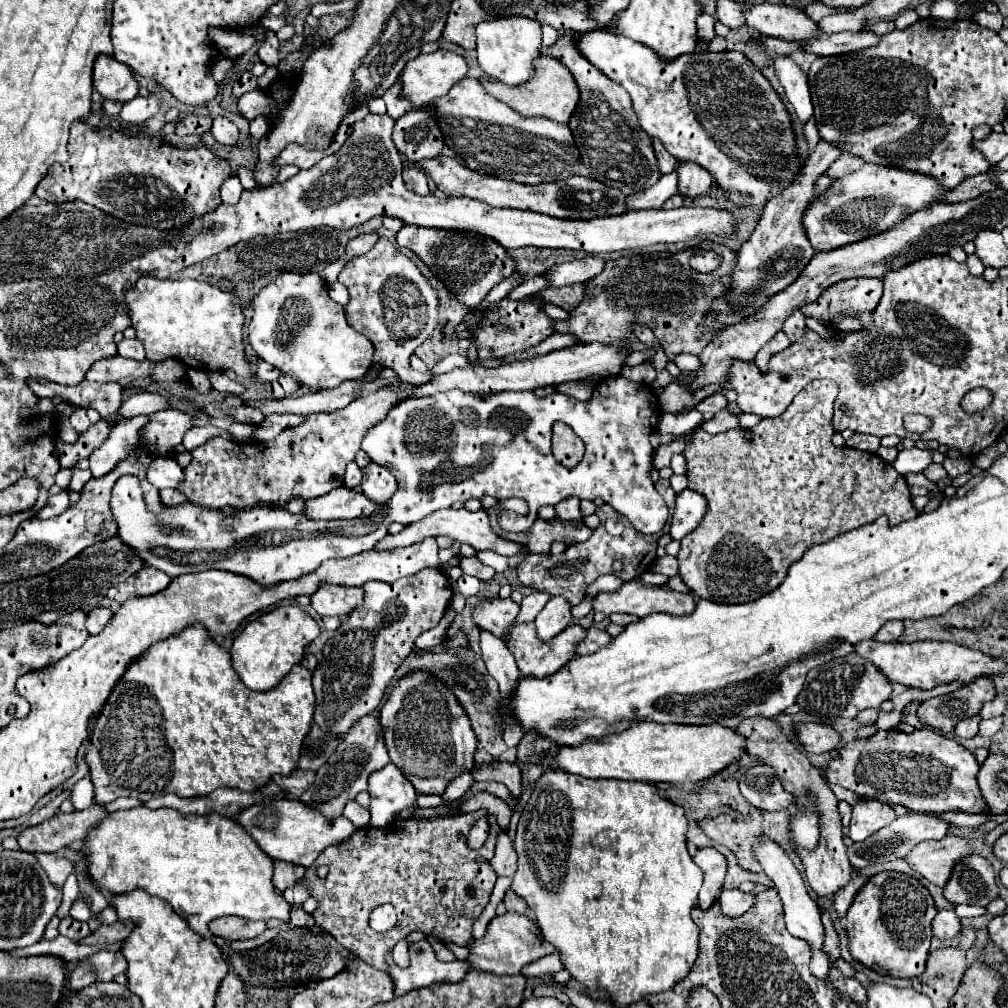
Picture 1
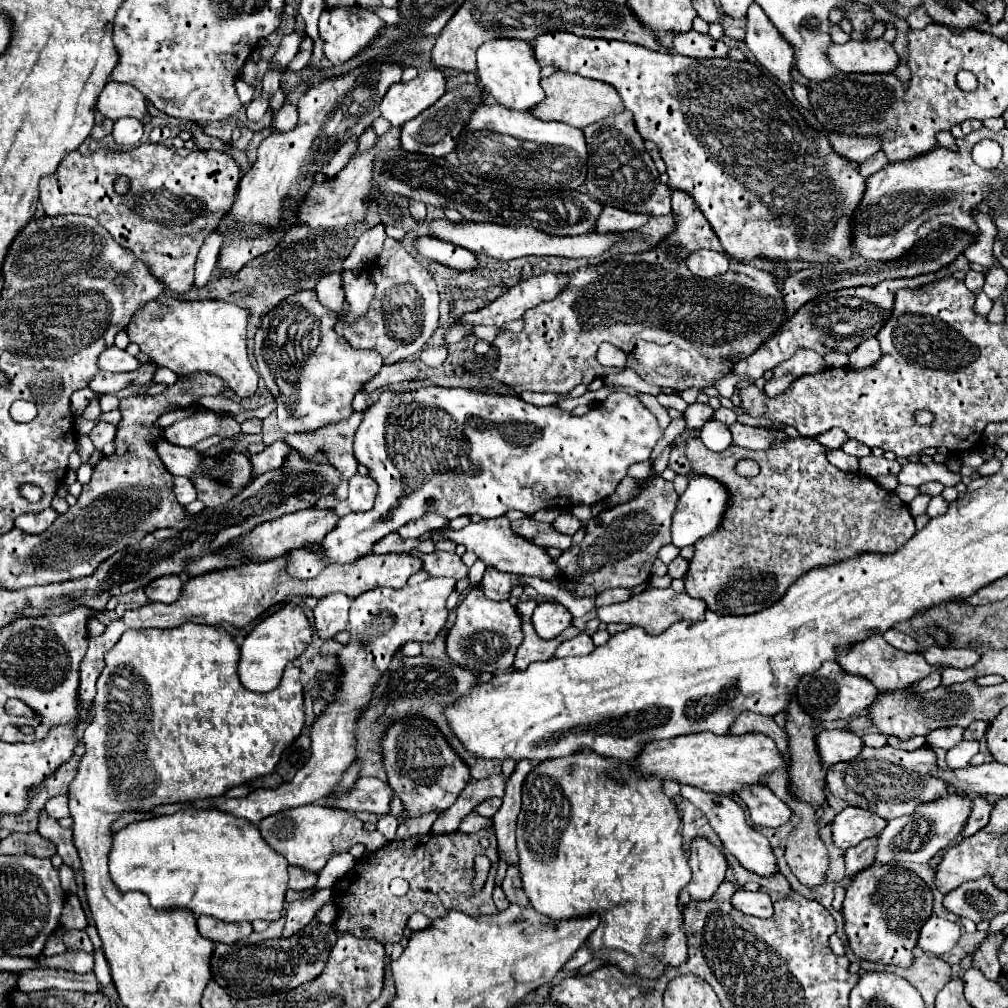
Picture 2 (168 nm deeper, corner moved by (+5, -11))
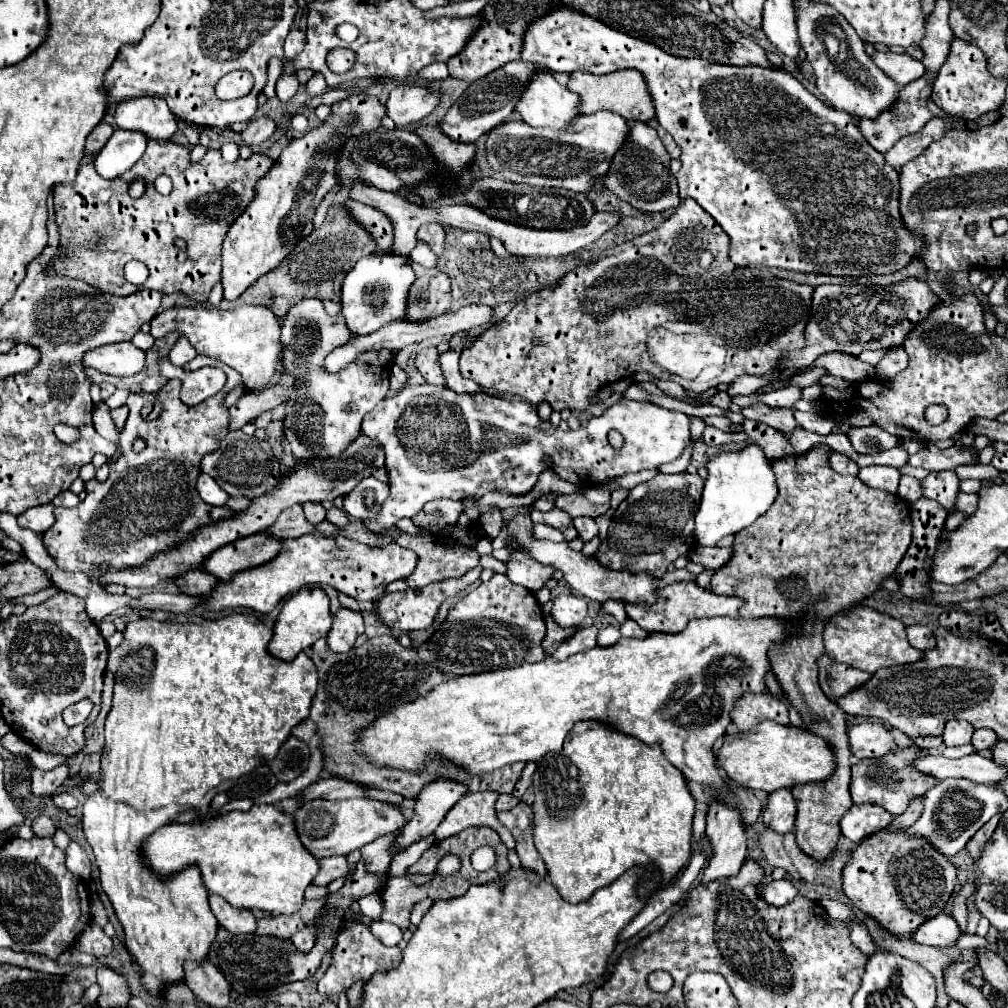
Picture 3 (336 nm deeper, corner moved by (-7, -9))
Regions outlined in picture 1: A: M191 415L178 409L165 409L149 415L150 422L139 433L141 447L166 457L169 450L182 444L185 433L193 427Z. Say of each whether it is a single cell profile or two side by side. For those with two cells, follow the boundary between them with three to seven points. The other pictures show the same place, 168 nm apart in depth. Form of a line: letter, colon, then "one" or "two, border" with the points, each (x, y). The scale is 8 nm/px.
A: one

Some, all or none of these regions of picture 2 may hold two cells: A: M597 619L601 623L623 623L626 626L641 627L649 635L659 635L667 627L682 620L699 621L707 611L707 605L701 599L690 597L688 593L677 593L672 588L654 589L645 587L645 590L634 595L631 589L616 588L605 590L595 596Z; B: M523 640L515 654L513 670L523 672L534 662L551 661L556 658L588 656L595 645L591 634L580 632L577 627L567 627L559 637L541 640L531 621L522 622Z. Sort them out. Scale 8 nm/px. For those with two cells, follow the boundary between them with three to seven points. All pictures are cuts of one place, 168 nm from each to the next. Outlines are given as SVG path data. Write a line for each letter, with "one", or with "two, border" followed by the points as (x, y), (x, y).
A: two, border (633, 594), (624, 600), (614, 601), (597, 608)
B: two, border (581, 632), (566, 639), (555, 650), (555, 656)

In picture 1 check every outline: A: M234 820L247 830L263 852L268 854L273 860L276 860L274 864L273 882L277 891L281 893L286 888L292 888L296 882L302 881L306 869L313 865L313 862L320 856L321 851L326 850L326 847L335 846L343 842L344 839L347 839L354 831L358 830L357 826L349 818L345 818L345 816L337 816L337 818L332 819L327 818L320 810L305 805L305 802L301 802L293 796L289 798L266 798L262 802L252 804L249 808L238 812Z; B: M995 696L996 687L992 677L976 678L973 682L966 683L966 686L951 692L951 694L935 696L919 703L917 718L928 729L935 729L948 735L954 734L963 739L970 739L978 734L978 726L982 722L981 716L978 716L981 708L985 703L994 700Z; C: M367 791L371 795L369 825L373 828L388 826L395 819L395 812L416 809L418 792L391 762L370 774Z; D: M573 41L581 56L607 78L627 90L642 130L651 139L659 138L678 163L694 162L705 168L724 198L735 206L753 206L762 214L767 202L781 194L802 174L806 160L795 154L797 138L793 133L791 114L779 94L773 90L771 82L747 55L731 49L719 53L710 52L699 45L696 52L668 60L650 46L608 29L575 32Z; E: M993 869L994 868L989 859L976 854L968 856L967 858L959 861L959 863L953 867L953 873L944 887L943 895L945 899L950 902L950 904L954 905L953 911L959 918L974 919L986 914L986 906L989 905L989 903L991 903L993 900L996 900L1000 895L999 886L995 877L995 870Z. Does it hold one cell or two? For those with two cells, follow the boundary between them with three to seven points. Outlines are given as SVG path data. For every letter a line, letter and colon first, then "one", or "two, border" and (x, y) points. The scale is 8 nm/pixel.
A: two, border (276, 861), (289, 861), (303, 865), (306, 868)
B: two, border (977, 715), (962, 718), (954, 726), (953, 733)
C: one
D: one
E: two, border (954, 905), (956, 903), (973, 903), (985, 907)

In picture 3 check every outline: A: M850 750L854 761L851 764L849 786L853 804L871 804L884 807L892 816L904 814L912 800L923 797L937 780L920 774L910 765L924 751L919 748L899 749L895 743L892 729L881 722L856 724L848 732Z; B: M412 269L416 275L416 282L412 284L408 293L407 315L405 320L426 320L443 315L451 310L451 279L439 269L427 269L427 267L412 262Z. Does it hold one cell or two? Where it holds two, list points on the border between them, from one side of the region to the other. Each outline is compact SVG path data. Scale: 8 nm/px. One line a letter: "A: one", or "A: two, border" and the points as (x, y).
A: two, border (897, 748), (879, 757), (857, 759), (854, 761)
B: one

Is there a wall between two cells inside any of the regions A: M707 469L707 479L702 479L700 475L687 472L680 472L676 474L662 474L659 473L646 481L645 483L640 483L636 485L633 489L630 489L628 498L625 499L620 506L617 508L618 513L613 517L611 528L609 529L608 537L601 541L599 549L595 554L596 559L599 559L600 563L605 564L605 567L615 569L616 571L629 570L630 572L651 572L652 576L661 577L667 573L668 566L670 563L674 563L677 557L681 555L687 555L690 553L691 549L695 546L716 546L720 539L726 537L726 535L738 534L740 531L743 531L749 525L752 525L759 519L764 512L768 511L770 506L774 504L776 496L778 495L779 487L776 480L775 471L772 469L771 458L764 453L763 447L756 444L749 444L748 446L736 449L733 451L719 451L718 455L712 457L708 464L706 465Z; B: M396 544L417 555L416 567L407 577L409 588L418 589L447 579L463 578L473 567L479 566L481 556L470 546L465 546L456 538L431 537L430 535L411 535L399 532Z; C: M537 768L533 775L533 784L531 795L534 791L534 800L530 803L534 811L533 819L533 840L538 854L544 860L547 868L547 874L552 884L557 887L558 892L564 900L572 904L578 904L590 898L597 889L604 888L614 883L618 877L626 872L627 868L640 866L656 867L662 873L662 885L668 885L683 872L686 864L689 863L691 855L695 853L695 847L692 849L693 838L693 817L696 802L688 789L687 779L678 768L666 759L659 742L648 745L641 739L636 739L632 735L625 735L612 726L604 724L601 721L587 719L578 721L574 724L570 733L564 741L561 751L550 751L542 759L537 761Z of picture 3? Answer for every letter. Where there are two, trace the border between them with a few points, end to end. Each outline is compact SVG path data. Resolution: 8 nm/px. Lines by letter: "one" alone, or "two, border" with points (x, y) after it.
A: two, border (705, 479), (699, 505), (694, 516), (693, 537), (697, 545)
B: one
C: one

